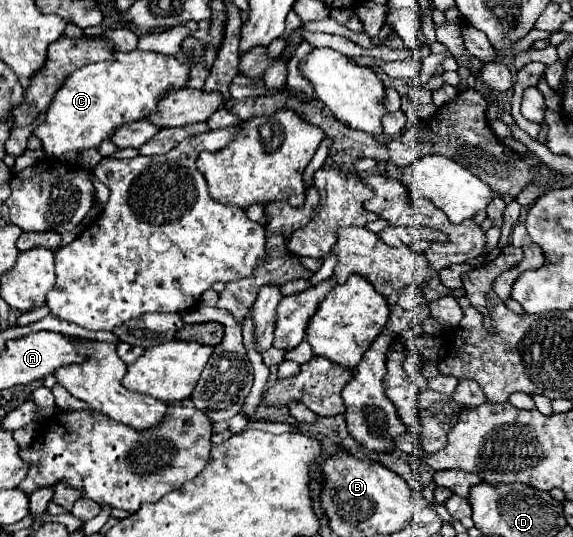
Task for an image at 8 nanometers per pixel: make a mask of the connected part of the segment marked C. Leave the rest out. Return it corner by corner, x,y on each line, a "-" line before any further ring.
134,49
128,53
116,51
114,59
110,59
110,61
84,65
84,67
76,69
72,75
68,75
64,85
56,91
52,103
48,105
48,109
44,113
44,121
32,133
42,141
42,149
48,157
60,157
68,151
94,149
100,141
110,139
116,127
144,119
146,115
150,115
166,91
182,89
182,87
186,87
186,81
188,81
188,65
180,63
172,55
140,51
140,49

